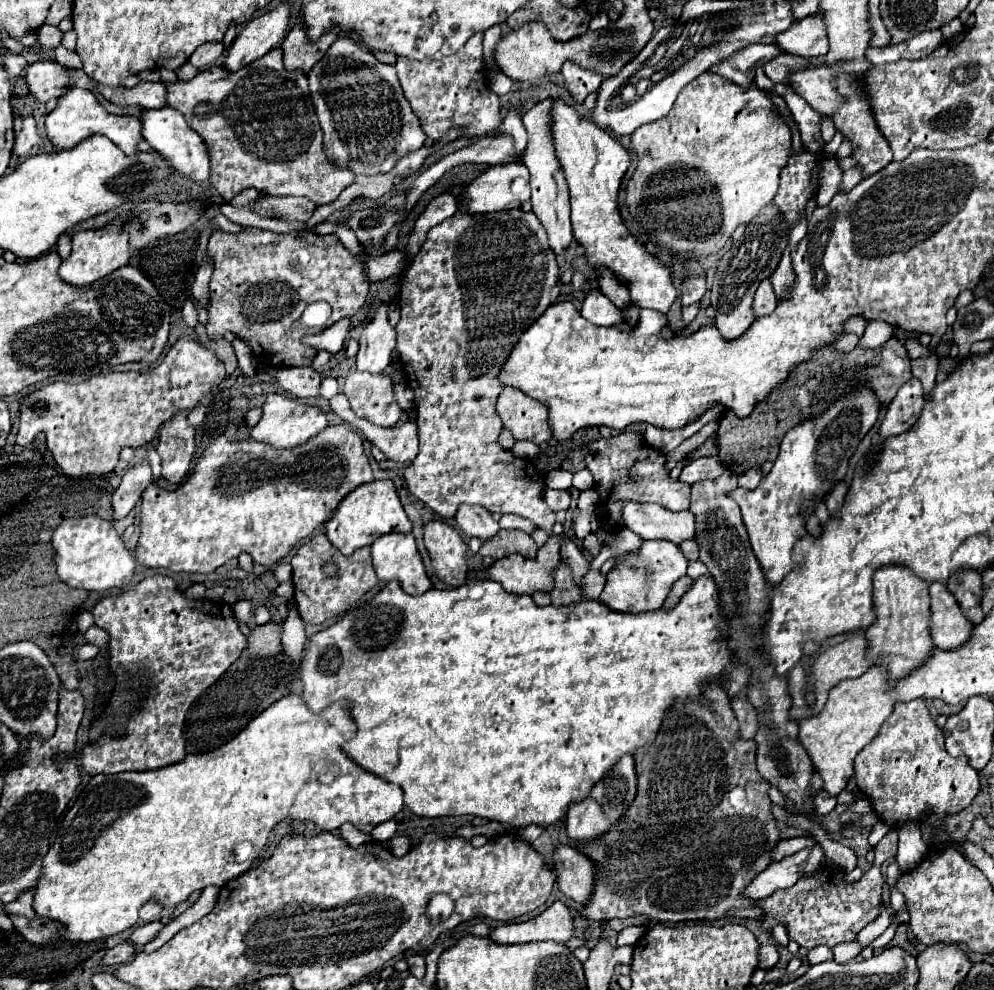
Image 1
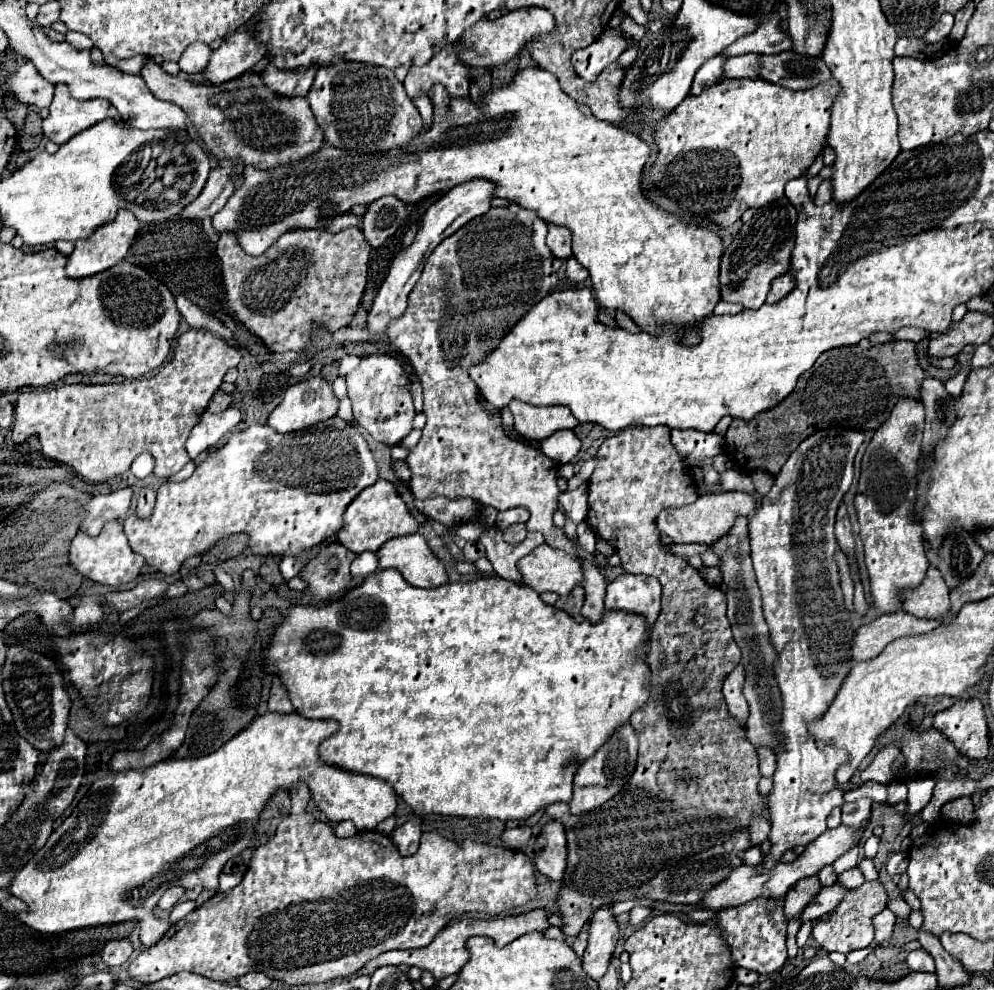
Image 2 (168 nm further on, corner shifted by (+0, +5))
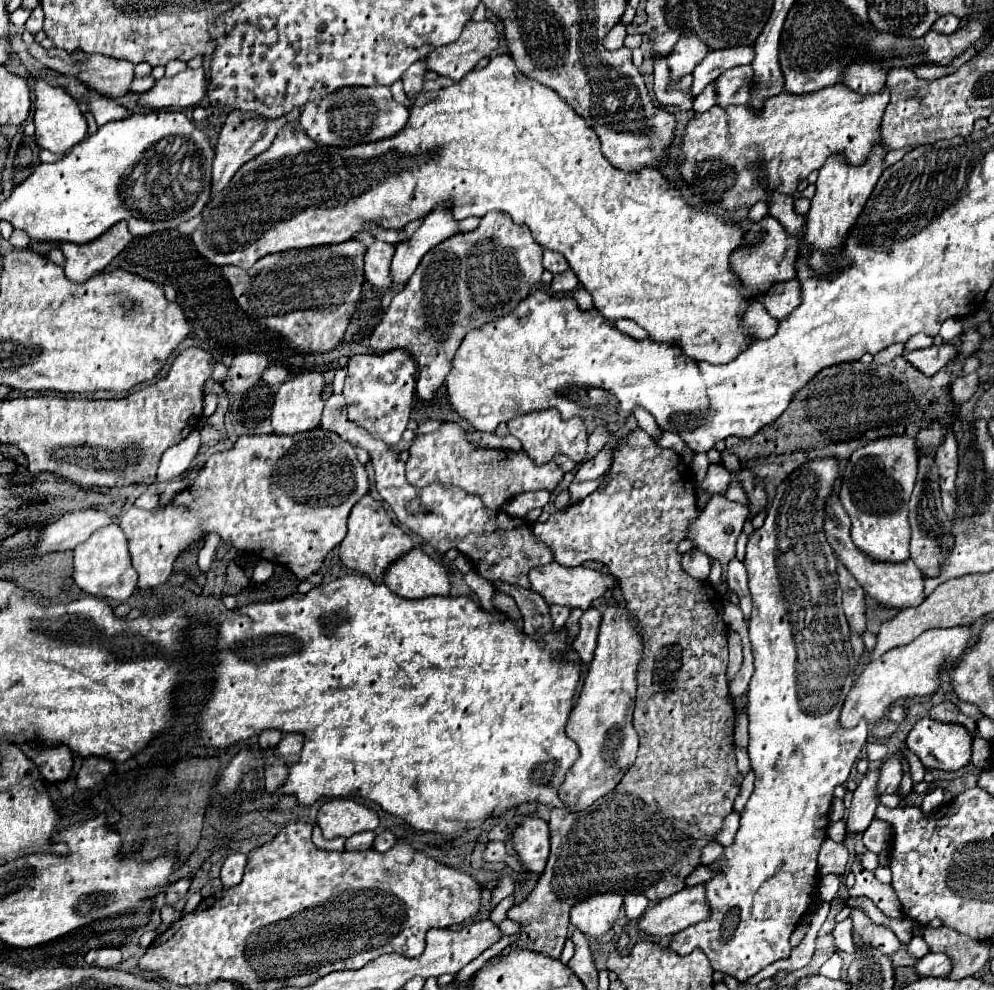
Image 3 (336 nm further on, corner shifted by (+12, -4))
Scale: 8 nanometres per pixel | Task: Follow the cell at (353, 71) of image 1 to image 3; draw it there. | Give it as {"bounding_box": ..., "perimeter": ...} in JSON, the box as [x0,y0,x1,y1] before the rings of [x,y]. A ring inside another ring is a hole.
{"bounding_box":[299,86,409,146],"perimeter":[[[387,86],[339,88],[323,100],[311,100],[301,110],[299,126],[315,142],[327,146],[359,146],[375,140],[385,140],[399,134],[409,122],[409,110],[391,98]]]}

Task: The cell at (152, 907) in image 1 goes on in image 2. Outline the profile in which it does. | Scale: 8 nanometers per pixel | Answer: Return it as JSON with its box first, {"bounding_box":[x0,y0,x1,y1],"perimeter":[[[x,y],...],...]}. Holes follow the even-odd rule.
{"bounding_box":[159,887,185,909],"perimeter":[[[171,887],[165,891],[165,895],[161,897],[159,901],[159,909],[171,909],[173,905],[177,905],[185,895],[185,889],[183,887]]]}

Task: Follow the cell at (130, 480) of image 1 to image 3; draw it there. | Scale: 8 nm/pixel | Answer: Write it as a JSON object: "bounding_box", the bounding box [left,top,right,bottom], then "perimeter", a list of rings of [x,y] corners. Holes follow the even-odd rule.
{"bounding_box":[35,508,111,554],"perimeter":[[[95,508],[63,514],[59,520],[55,520],[43,530],[39,540],[35,542],[35,554],[73,550],[75,546],[83,544],[97,528],[107,526],[111,522],[111,514]]]}

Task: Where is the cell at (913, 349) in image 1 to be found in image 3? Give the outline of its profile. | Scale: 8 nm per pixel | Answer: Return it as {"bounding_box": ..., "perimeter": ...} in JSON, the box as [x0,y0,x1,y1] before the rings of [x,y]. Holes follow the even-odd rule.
{"bounding_box":[951,374,977,402],"perimeter":[[[969,374],[969,376],[959,376],[959,378],[953,378],[951,380],[951,396],[955,402],[963,402],[963,400],[969,400],[975,390],[977,390],[977,374]]]}

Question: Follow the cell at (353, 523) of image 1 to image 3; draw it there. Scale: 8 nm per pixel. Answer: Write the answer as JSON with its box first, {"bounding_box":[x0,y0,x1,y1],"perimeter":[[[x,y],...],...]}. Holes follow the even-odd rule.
{"bounding_box":[339,494,413,584],"perimeter":[[[371,494],[363,496],[355,504],[355,508],[349,514],[347,526],[349,526],[349,532],[347,532],[345,540],[339,544],[339,558],[341,558],[343,566],[369,576],[377,584],[383,582],[385,568],[413,548],[413,540],[399,526],[395,526],[391,522],[385,508],[377,500],[373,500]]]}

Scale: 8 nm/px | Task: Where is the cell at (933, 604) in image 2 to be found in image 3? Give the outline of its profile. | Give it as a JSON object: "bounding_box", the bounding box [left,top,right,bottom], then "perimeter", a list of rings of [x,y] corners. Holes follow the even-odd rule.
{"bounding_box":[825,492,925,610],"perimeter":[[[833,492],[831,500],[827,500],[827,508],[825,508],[825,532],[827,532],[829,544],[833,546],[839,560],[847,566],[847,570],[855,576],[855,580],[863,586],[863,590],[869,592],[869,596],[875,598],[879,604],[889,606],[893,610],[917,608],[925,600],[925,576],[913,564],[913,560],[907,560],[903,564],[883,564],[883,562],[871,560],[869,556],[865,556],[863,552],[859,552],[853,546],[851,536],[849,536],[849,526],[851,526],[849,516],[843,510],[843,506],[839,504],[839,496]]]}

